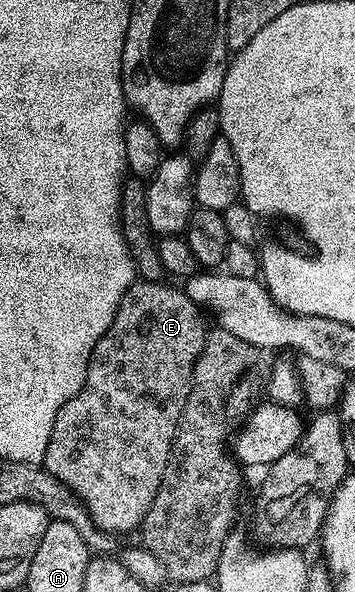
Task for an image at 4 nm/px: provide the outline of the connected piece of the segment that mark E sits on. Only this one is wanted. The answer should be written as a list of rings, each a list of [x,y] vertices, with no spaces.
[[[136,281],[131,284],[131,288],[125,293],[117,313],[113,317],[113,325],[97,341],[97,345],[91,354],[91,360],[87,366],[87,376],[85,385],[57,413],[53,421],[53,433],[49,437],[49,445],[45,449],[45,457],[42,461],[42,468],[48,471],[53,477],[57,477],[71,491],[71,494],[83,504],[92,522],[99,527],[100,531],[116,533],[115,531],[131,531],[140,526],[143,518],[147,516],[147,511],[153,505],[153,497],[157,497],[157,489],[161,485],[161,477],[165,473],[165,465],[171,456],[171,442],[175,439],[175,430],[179,428],[179,418],[185,409],[185,401],[189,397],[191,388],[191,378],[197,357],[207,340],[209,330],[208,324],[203,324],[204,312],[201,308],[186,296],[183,289],[178,286],[170,287],[167,281],[148,283],[146,281]]]

